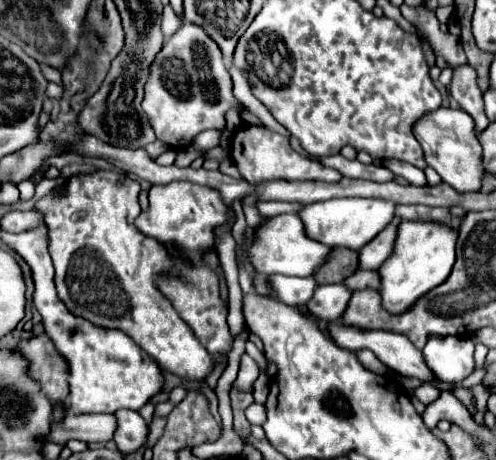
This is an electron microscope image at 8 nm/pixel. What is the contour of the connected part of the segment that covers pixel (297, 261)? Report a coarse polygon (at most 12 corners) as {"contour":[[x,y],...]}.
{"contour":[[293,213],[267,219],[245,253],[263,275],[307,277],[331,249]]}

